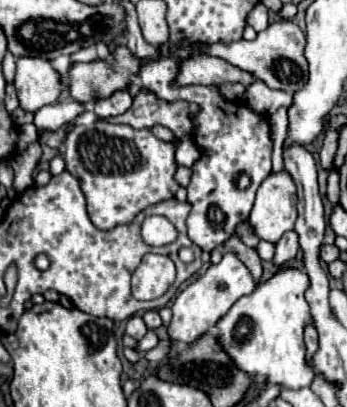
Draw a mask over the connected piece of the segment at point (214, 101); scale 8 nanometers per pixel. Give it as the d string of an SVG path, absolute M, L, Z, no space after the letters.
M173 57L165 61L151 61L141 69L143 89L155 93L157 99L173 103L183 99L197 103L199 113L191 117L193 141L201 157L191 165L191 181L187 185L187 201L191 205L187 217L187 235L203 251L213 251L217 245L235 235L239 221L249 217L255 201L255 191L261 181L271 173L271 127L269 117L255 113L243 101L229 101L219 93L217 85L185 85L175 87L179 63Z

